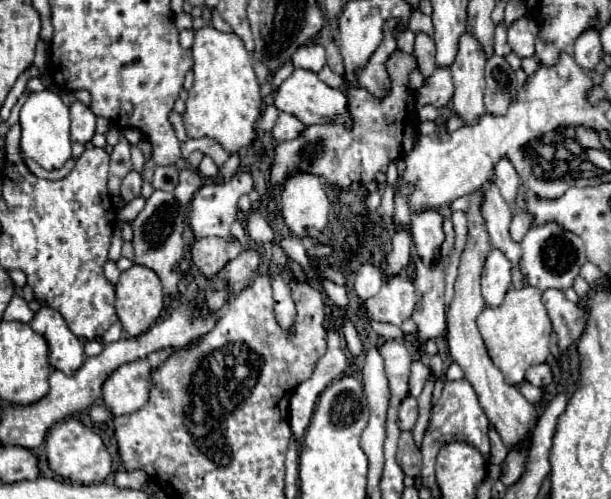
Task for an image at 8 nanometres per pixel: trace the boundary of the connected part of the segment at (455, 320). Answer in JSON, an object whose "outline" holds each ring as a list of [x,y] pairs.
{"outline":[[[477,193],[471,195],[471,209],[467,213],[469,219],[469,243],[465,247],[465,251],[461,253],[461,265],[459,265],[459,275],[455,281],[455,297],[451,301],[451,305],[447,307],[447,343],[449,343],[449,353],[451,359],[463,369],[465,379],[473,385],[479,403],[485,411],[485,415],[489,417],[489,421],[493,423],[493,427],[497,429],[497,433],[501,435],[503,443],[507,447],[517,447],[523,445],[523,441],[527,439],[527,433],[531,431],[531,427],[537,421],[537,409],[533,403],[529,403],[515,385],[505,383],[503,373],[493,365],[485,343],[479,335],[477,329],[477,317],[479,313],[485,309],[485,301],[481,295],[481,273],[483,273],[483,265],[485,259],[489,255],[489,251],[493,249],[489,243],[489,235],[485,235],[485,229],[481,227],[481,215],[477,211],[477,199],[481,199]]]}

